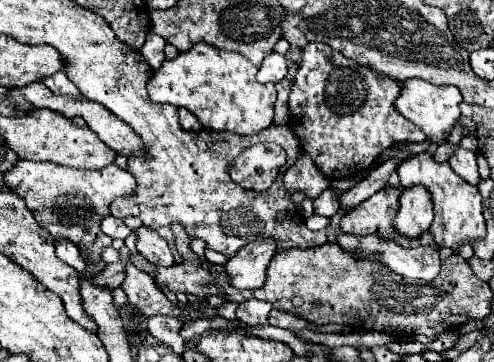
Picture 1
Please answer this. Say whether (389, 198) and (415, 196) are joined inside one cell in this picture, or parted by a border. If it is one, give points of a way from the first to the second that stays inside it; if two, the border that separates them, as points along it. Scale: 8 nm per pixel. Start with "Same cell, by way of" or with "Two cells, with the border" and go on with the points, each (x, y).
Two cells, with the border (401, 188), (401, 195), (399, 198), (400, 208), (394, 221), (397, 232), (400, 232), (403, 236), (409, 237), (410, 239), (420, 238), (425, 233)

